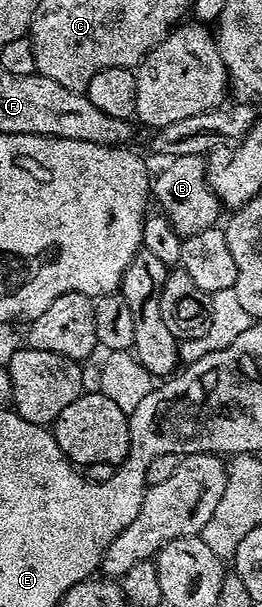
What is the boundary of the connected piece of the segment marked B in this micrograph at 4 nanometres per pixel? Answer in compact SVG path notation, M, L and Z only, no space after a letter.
M181 155L170 158L167 165L153 177L153 201L161 210L164 217L184 238L189 235L197 235L197 231L216 228L220 224L219 212L221 206L217 195L209 187L207 182L207 162L200 155Z

